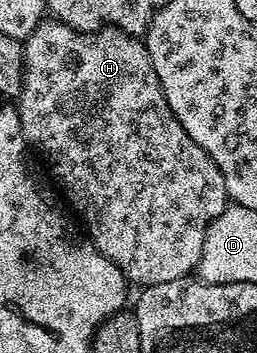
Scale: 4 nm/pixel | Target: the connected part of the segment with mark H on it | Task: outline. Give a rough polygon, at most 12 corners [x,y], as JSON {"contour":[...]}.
{"contour":[[47,17],[23,137],[128,284],[188,278],[225,177],[146,42]]}

